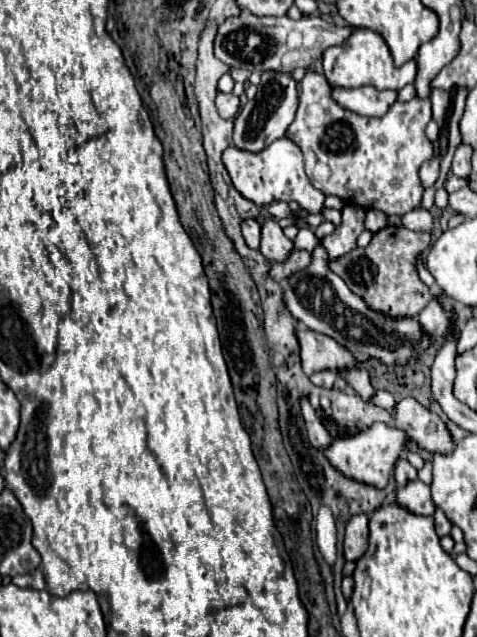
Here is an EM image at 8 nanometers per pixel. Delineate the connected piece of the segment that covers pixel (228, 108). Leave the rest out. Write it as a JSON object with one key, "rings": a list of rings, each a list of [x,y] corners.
{"rings":[[[218,93],[216,97],[216,107],[218,107],[218,113],[222,119],[234,119],[236,113],[238,113],[238,107],[240,107],[240,101],[236,95],[224,95],[224,93]]]}

